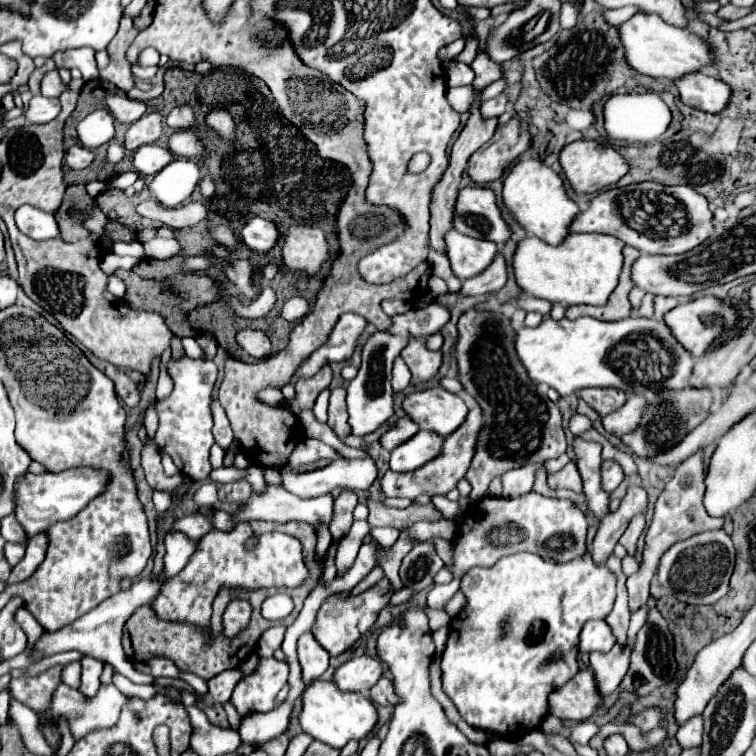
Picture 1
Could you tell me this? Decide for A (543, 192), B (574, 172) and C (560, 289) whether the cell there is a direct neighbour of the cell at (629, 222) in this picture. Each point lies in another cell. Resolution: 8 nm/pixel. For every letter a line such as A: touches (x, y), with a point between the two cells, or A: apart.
A: touches (573, 221)
B: touches (605, 188)
C: touches (601, 233)

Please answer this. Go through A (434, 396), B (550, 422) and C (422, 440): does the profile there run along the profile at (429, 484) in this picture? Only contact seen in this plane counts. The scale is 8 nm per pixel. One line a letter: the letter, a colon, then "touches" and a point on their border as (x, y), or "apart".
A: touches (465, 417)
B: touches (480, 430)
C: touches (423, 466)

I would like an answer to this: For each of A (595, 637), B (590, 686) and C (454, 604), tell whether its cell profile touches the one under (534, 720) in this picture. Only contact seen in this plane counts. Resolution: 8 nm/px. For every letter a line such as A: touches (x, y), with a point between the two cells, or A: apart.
A: touches (581, 631)
B: touches (561, 687)
C: touches (463, 605)

